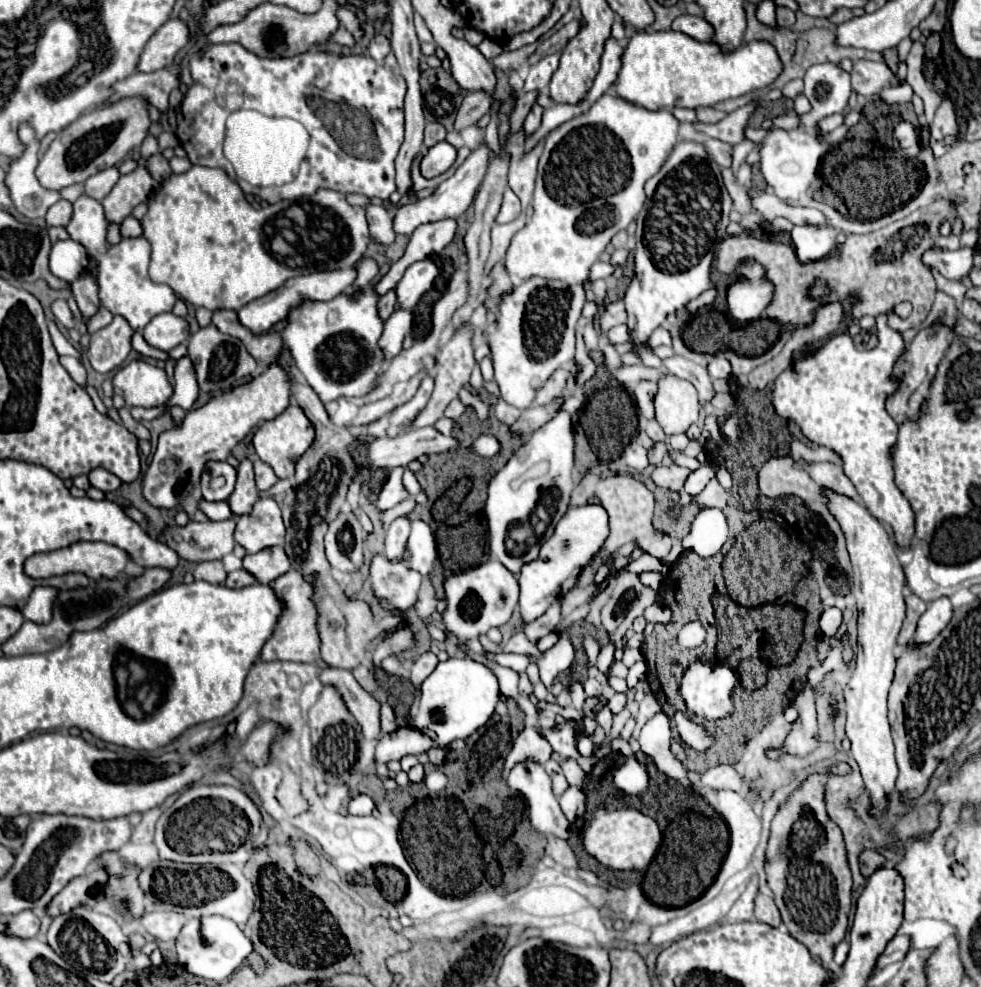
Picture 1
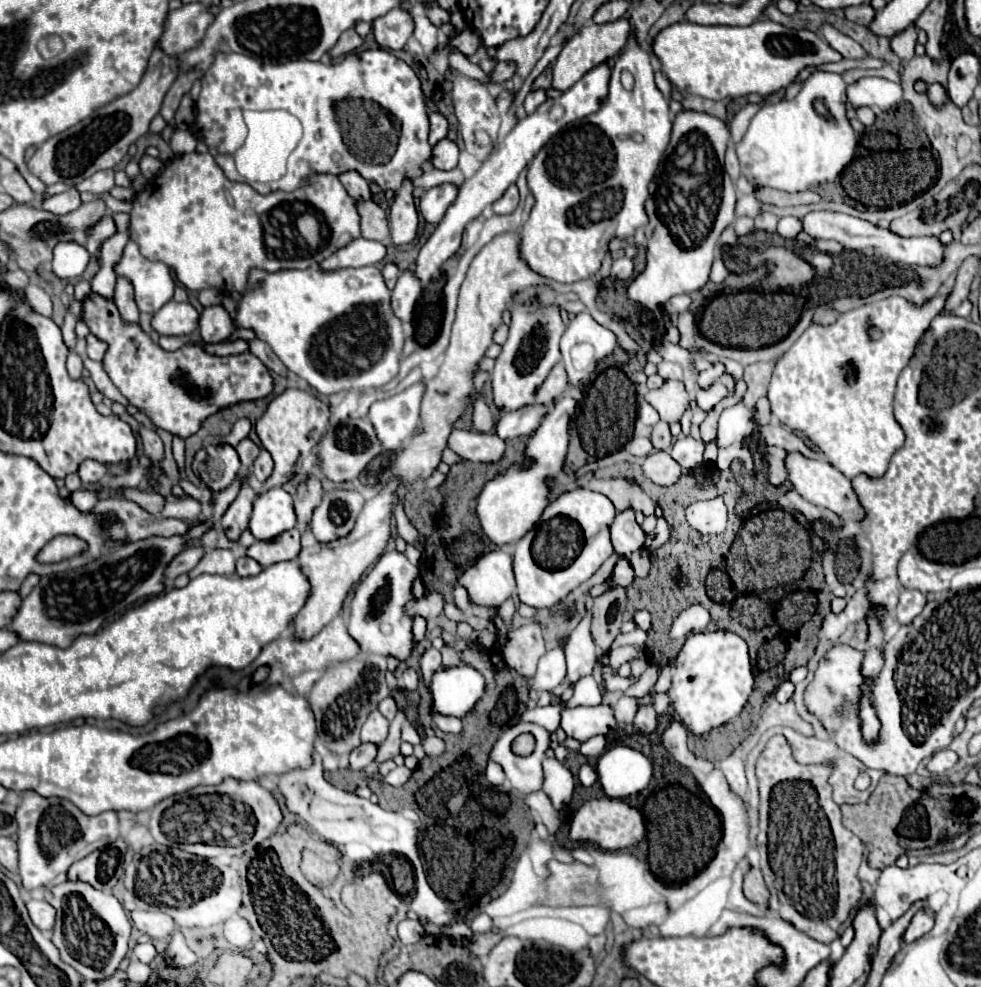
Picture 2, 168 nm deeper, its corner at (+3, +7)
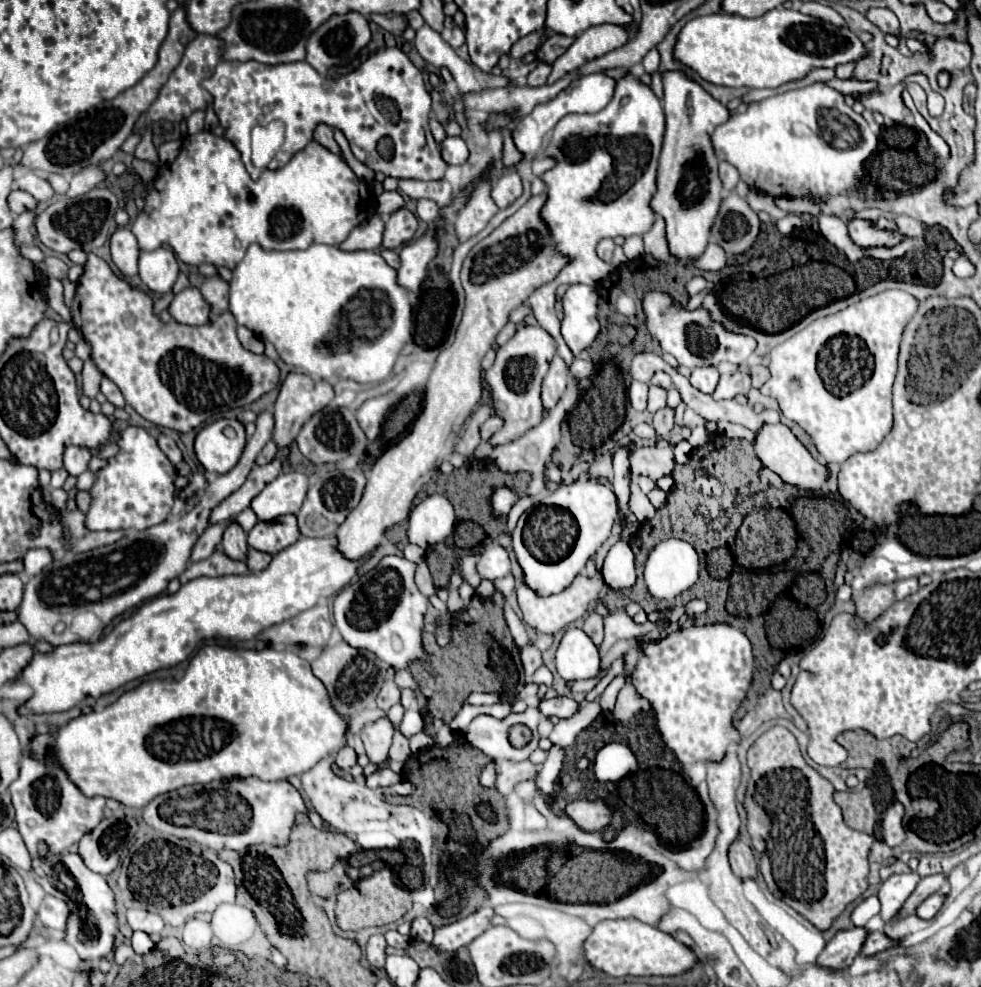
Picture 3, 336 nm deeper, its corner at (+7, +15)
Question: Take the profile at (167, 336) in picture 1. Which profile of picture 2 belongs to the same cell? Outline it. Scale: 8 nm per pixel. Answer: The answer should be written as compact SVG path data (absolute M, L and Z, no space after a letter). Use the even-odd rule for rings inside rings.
M169 301L153 315L151 327L159 335L179 337L193 333L197 329L197 321L199 321L199 313L189 303Z

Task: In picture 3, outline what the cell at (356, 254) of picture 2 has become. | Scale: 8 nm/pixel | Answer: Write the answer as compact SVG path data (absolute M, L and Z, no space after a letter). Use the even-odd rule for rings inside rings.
M373 215L363 225L355 227L351 231L351 235L347 237L347 241L343 241L343 245L339 245L339 247L345 251L357 251L357 249L377 251L377 249L381 249L383 229L385 229L385 223L383 223L381 215Z

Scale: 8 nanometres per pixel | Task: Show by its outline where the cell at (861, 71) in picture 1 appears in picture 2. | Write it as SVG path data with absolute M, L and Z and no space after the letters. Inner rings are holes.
M823 25L821 33L823 33L823 37L827 39L827 43L829 43L835 51L839 51L845 59L859 59L859 61L861 61L861 59L867 57L867 51L865 51L859 43L855 43L851 37L839 33L839 31L833 29L831 25Z

